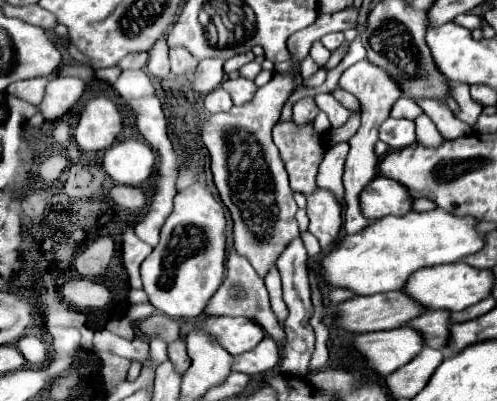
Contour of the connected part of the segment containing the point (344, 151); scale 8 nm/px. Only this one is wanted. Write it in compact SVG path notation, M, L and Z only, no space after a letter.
M338 142L338 144L330 146L318 169L318 186L330 190L340 204L344 204L342 172L344 172L348 152L349 144L347 142Z

